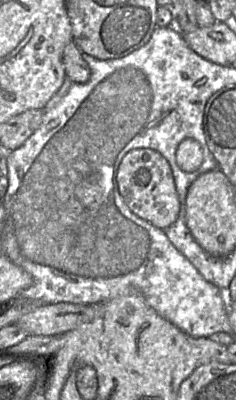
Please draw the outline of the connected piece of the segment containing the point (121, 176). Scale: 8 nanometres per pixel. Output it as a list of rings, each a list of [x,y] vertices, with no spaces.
[[[150,148],[130,150],[118,167],[116,181],[125,203],[137,216],[160,229],[176,221],[180,202],[169,162],[159,152]]]

